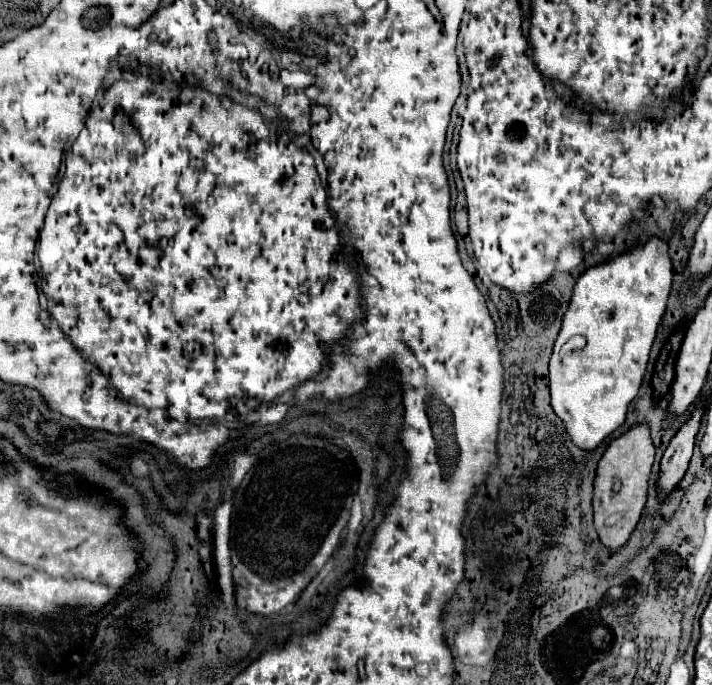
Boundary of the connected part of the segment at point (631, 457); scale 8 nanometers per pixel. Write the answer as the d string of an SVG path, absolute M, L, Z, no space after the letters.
M646 424L632 426L626 434L612 440L602 460L598 462L594 478L594 528L600 542L610 550L618 552L634 532L642 508L646 504L646 490L650 468L654 462L654 444Z

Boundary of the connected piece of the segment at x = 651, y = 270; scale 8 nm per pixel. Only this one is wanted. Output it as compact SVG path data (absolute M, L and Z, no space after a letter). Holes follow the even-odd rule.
M650 238L644 246L636 246L618 258L588 268L578 278L570 300L570 308L562 320L562 330L558 334L550 358L550 394L552 394L552 410L564 422L566 434L580 450L584 452L596 450L614 430L618 430L624 424L628 404L638 394L638 388L646 372L650 346L656 338L656 330L666 310L668 294L672 288L672 276L674 274L668 256L668 244L658 238ZM572 336L584 336L586 346L582 350L570 352L568 356L560 358L560 348Z

